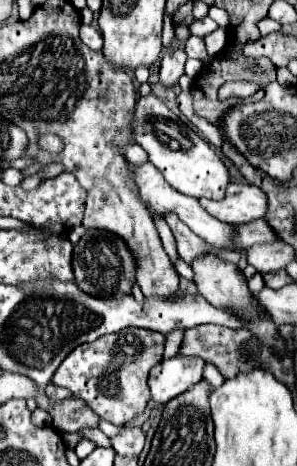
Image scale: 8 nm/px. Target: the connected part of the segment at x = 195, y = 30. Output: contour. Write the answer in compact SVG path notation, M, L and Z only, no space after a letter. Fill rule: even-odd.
M206 16L202 20L194 20L191 26L189 26L189 31L191 31L191 35L203 37L203 35L207 35L207 33L211 33L211 31L215 31L217 28L217 23L209 16Z

